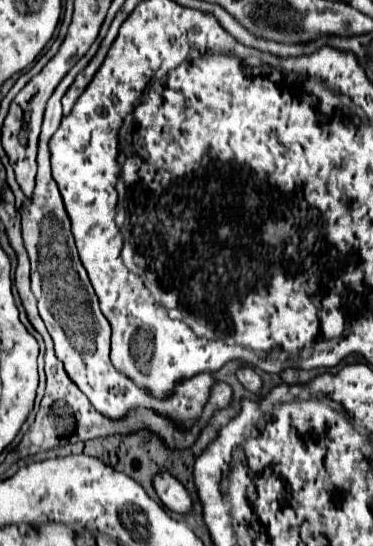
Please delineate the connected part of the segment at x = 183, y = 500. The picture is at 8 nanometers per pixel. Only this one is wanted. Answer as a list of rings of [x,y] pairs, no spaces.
[[[162,473],[162,475],[154,477],[154,489],[156,489],[158,497],[162,499],[162,503],[170,511],[188,513],[192,509],[192,505],[194,505],[194,499],[192,499],[190,491],[168,473]]]

